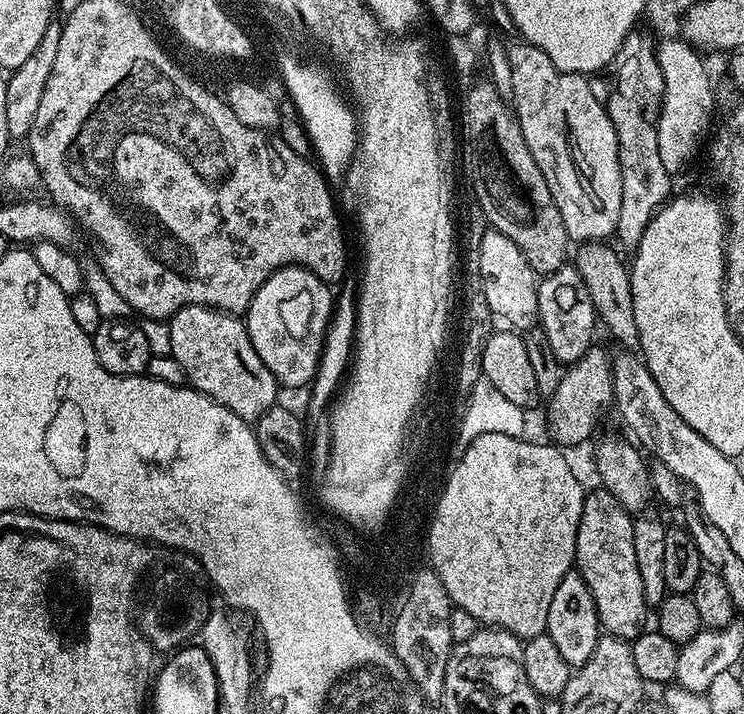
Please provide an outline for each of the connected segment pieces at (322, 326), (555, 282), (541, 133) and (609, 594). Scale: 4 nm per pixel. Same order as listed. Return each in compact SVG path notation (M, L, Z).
M280 268L272 272L254 294L246 323L250 342L274 374L277 385L307 389L315 378L328 320L332 316L334 292L305 268Z
M565 266L554 270L549 276L543 277L538 283L538 324L543 329L546 341L550 344L553 356L561 365L572 366L587 354L593 347L592 335L598 332L596 311L590 302L590 293L586 290L586 282L582 282L582 274L578 274L575 266Z
M527 42L507 45L514 94L510 101L516 121L522 126L522 138L538 162L538 170L550 186L550 194L562 214L566 234L572 242L604 242L617 235L619 211L622 210L623 182L619 164L618 134L605 101L594 98L590 79L578 72L562 72L540 48Z
M602 486L589 491L584 498L584 509L576 535L575 571L590 586L601 629L609 636L629 642L645 631L644 615L650 607L643 596L642 579L634 556L633 513L620 505L618 498Z

